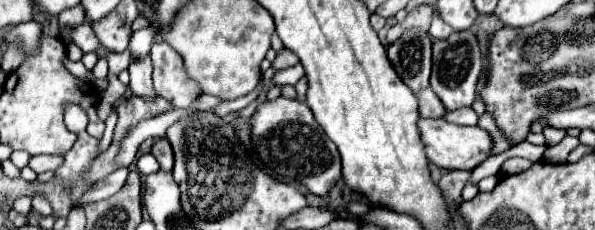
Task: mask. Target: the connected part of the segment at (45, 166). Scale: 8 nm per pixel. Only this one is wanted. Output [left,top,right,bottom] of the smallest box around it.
[29,156,63,172]

